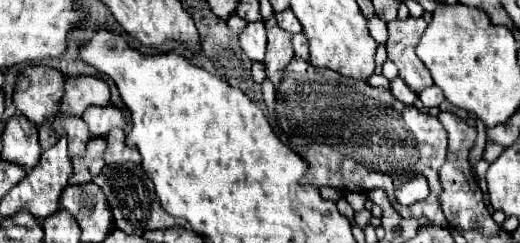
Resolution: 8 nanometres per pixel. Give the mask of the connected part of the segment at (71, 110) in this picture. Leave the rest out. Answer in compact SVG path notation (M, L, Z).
M95 75L67 77L65 97L59 107L59 113L83 115L83 111L91 105L97 105L97 107L109 105L109 99L111 99L111 93L105 79Z

